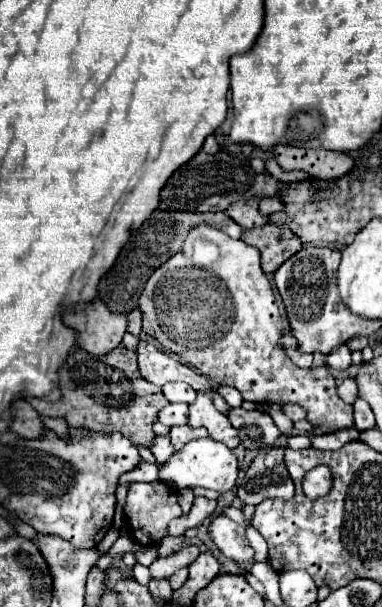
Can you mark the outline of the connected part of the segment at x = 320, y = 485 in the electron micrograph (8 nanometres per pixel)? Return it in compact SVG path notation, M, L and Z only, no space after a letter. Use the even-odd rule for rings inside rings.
M315 467L305 475L303 491L309 499L317 499L321 495L327 495L331 489L331 471L327 467Z

